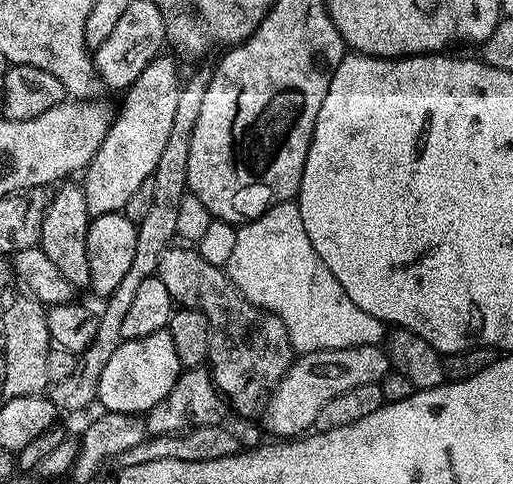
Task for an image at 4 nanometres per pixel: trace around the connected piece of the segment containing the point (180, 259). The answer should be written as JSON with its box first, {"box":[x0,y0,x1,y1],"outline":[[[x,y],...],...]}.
{"box":[156,245,296,415],"outline":[[[171,245],[162,252],[156,278],[164,281],[168,293],[178,307],[196,309],[204,313],[210,326],[210,348],[206,354],[214,387],[224,397],[232,412],[254,415],[263,410],[264,400],[274,386],[286,376],[296,358],[290,344],[288,329],[280,317],[271,311],[261,311],[236,289],[229,274],[216,265],[208,265],[193,246]]]}

